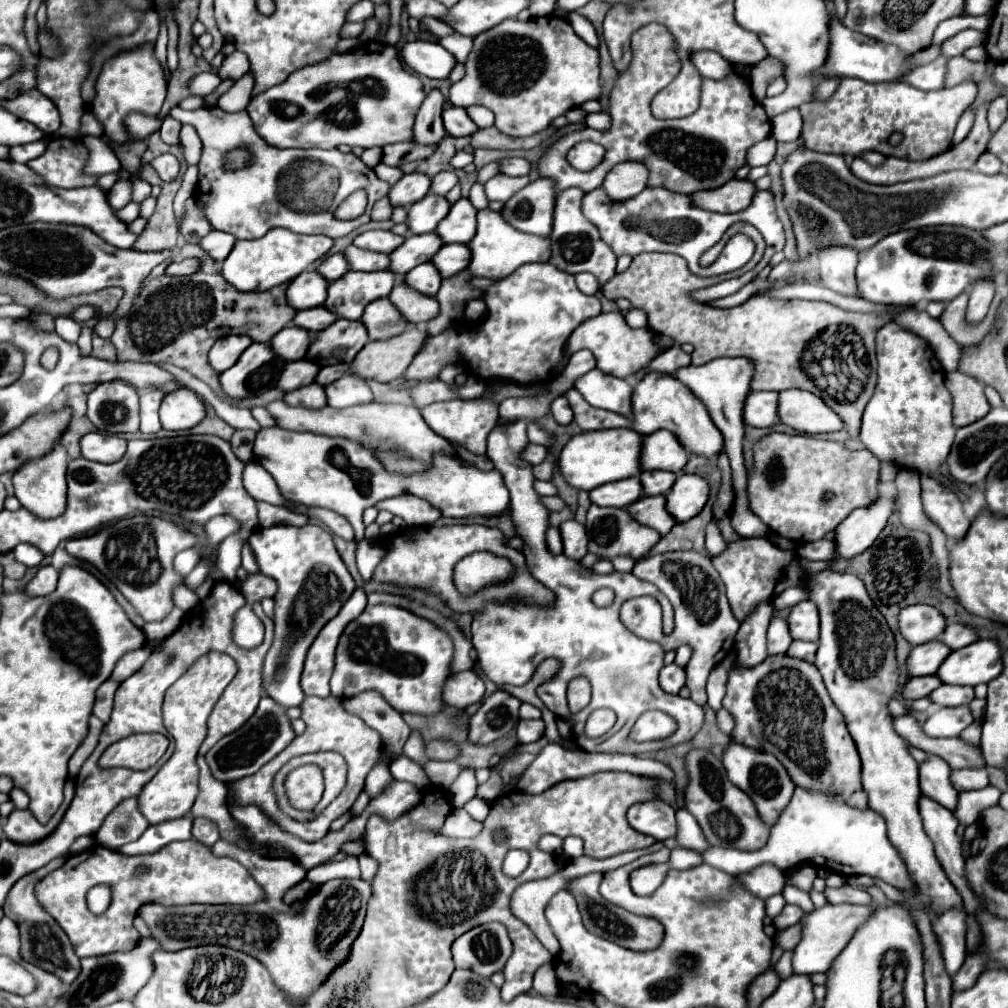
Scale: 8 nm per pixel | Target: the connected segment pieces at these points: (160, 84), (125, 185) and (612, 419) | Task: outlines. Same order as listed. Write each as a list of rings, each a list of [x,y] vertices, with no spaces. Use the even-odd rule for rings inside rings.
[[[142,46],[132,52],[122,52],[108,60],[96,82],[96,98],[90,104],[90,110],[104,124],[104,134],[112,142],[128,142],[128,134],[124,130],[124,116],[132,110],[144,114],[158,114],[164,102],[166,80],[162,66],[154,60],[154,46]]]
[[[120,180],[116,182],[110,192],[108,192],[108,202],[114,210],[124,208],[132,200],[132,182],[130,180]]]
[[[574,388],[566,392],[566,398],[570,402],[570,408],[574,412],[574,422],[584,430],[606,430],[606,428],[630,428],[632,420],[616,414],[616,412],[608,412],[608,410],[598,410],[592,408]]]

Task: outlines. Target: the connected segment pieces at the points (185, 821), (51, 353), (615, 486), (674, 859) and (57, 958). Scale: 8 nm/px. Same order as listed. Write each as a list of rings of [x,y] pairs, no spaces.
[[[188,816],[176,818],[176,820],[166,820],[166,822],[160,822],[156,826],[148,826],[148,830],[142,834],[142,838],[122,846],[120,852],[128,854],[128,856],[132,856],[132,854],[152,854],[152,852],[158,852],[160,848],[164,848],[170,842],[190,840],[192,838],[190,830],[192,830],[192,818],[188,818]]]
[[[48,348],[41,356],[41,364],[44,368],[51,370],[53,369],[59,359],[59,352],[56,348]]]
[[[626,478],[610,484],[602,484],[590,492],[590,500],[600,506],[616,506],[616,508],[628,508],[628,504],[634,504],[644,496],[644,488],[640,484],[640,478]]]
[[[676,848],[676,850],[672,850],[670,862],[666,866],[676,868],[676,870],[686,870],[686,868],[700,866],[702,862],[704,860],[702,860],[700,852],[694,852],[694,850],[688,850],[688,848]]]
[[[56,858],[50,864],[42,866],[40,870],[30,872],[24,878],[20,878],[12,886],[12,890],[8,892],[8,896],[6,896],[4,914],[8,918],[12,918],[18,924],[18,928],[20,928],[20,936],[22,936],[22,958],[26,962],[30,962],[30,964],[36,964],[36,966],[44,968],[46,972],[52,972],[54,976],[60,976],[60,980],[66,986],[70,986],[78,978],[78,974],[80,974],[80,958],[76,956],[76,952],[74,952],[68,936],[64,934],[64,930],[58,926],[58,922],[52,916],[48,916],[48,912],[42,908],[42,904],[36,900],[36,894],[34,894],[34,886],[46,874],[50,874],[56,868],[60,868],[62,864],[64,864],[64,858]]]

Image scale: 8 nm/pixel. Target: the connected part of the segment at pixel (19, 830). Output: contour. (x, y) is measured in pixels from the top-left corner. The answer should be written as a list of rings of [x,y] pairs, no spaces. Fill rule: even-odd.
[[[68,778],[66,788],[64,788],[64,802],[58,808],[58,812],[48,820],[46,826],[42,826],[34,818],[34,814],[30,810],[14,810],[8,816],[6,824],[4,824],[6,838],[12,840],[12,842],[16,842],[16,844],[36,844],[36,842],[48,838],[56,830],[56,826],[60,824],[60,820],[62,820],[64,812],[68,810],[72,798],[74,798],[74,782]]]

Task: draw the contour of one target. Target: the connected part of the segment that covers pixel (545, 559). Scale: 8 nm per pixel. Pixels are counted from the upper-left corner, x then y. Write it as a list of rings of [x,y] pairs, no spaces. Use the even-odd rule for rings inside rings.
[[[498,420],[496,428],[488,436],[488,452],[486,456],[494,462],[494,468],[502,472],[504,482],[510,494],[510,514],[512,526],[516,536],[524,540],[522,554],[526,556],[526,564],[530,574],[550,588],[556,596],[552,606],[538,606],[538,604],[520,604],[520,602],[492,602],[486,604],[472,620],[472,642],[478,650],[478,662],[484,674],[494,684],[514,684],[524,686],[532,680],[536,668],[546,658],[556,658],[562,666],[554,678],[540,684],[536,688],[538,698],[544,706],[556,716],[572,716],[566,702],[566,688],[568,682],[576,676],[588,678],[592,684],[592,700],[590,704],[572,716],[574,720],[574,740],[586,752],[622,752],[622,754],[642,754],[642,752],[656,752],[668,746],[676,746],[688,742],[696,736],[696,732],[704,724],[704,710],[702,706],[690,698],[682,698],[678,694],[666,694],[658,684],[658,674],[664,668],[664,648],[658,642],[650,642],[644,638],[634,636],[618,618],[620,606],[636,596],[652,596],[662,606],[662,622],[664,634],[670,634],[674,628],[672,606],[668,598],[650,582],[642,582],[632,574],[612,572],[612,574],[596,574],[590,568],[584,568],[580,562],[570,560],[564,554],[552,554],[546,546],[546,530],[550,520],[550,510],[540,502],[540,494],[534,490],[534,476],[532,466],[524,464],[518,458],[520,448],[528,444],[526,438],[526,424],[528,420],[514,420],[502,422]],[[598,588],[612,588],[616,598],[614,604],[608,608],[596,608],[592,604],[592,594]],[[598,708],[612,708],[618,716],[618,726],[614,732],[608,732],[600,738],[588,738],[584,734],[586,718]],[[646,710],[662,710],[678,720],[678,730],[668,740],[660,742],[634,742],[630,740],[630,730],[638,716]]]

